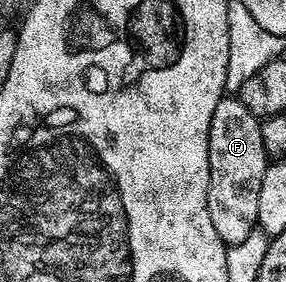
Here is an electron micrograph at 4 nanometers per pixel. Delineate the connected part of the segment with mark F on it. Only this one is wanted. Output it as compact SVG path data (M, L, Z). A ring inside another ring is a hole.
M225 96L220 99L218 108L214 108L214 116L210 116L210 136L208 137L208 155L210 156L210 184L206 192L206 208L210 212L210 221L214 224L214 232L218 232L218 236L224 241L225 246L230 247L234 244L242 244L242 240L246 240L246 236L250 236L250 232L257 229L258 220L258 192L261 191L262 176L265 175L269 166L270 159L266 148L262 148L262 132L260 131L261 119L250 112L250 108L246 108L246 104L242 104L239 97Z

